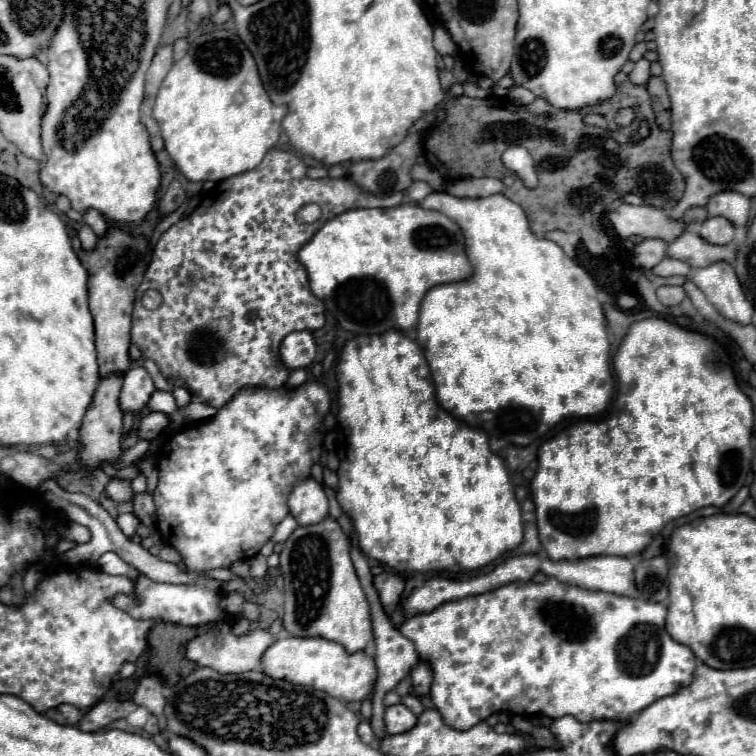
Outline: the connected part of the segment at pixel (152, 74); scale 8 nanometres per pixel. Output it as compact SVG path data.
M170 45L158 47L156 55L152 59L152 65L150 65L148 73L146 73L146 95L144 95L144 103L142 103L142 117L140 117L140 121L148 129L148 133L150 133L150 145L152 145L152 149L156 153L160 149L164 149L164 141L162 141L158 123L152 119L152 107L154 107L156 93L160 89L160 83L164 81L164 77L170 71L172 63L174 63L172 61L172 47Z

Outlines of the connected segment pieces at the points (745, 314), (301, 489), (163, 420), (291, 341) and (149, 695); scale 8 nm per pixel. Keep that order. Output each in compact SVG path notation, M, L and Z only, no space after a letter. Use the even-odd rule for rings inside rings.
M714 263L710 267L696 269L692 281L720 315L740 325L748 325L752 321L754 307L748 303L730 263Z
M314 477L300 479L288 499L290 515L302 525L320 523L328 515L328 499L322 485Z
M148 413L140 419L138 425L138 437L140 439L154 439L164 427L168 425L168 417L164 413Z
M292 331L284 337L280 347L282 361L290 369L308 367L316 355L316 343L310 331Z
M148 675L140 681L136 693L134 693L134 699L132 699L136 705L148 709L152 715L162 715L162 709L164 709L164 703L166 703L166 697L164 697L164 683L156 677L156 675Z

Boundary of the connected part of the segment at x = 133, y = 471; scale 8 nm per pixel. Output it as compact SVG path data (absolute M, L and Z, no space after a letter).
M100 463L100 465L98 465L98 469L100 469L100 471L104 471L104 473L108 473L110 477L122 477L124 479L130 479L130 481L132 481L132 479L140 473L140 471L136 469L133 464L125 467L124 469L118 470L114 469L112 465L108 465L108 463Z

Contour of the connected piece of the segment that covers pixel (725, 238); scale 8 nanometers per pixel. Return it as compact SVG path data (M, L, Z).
M710 217L700 225L698 235L712 245L728 245L734 237L734 225L728 219Z

